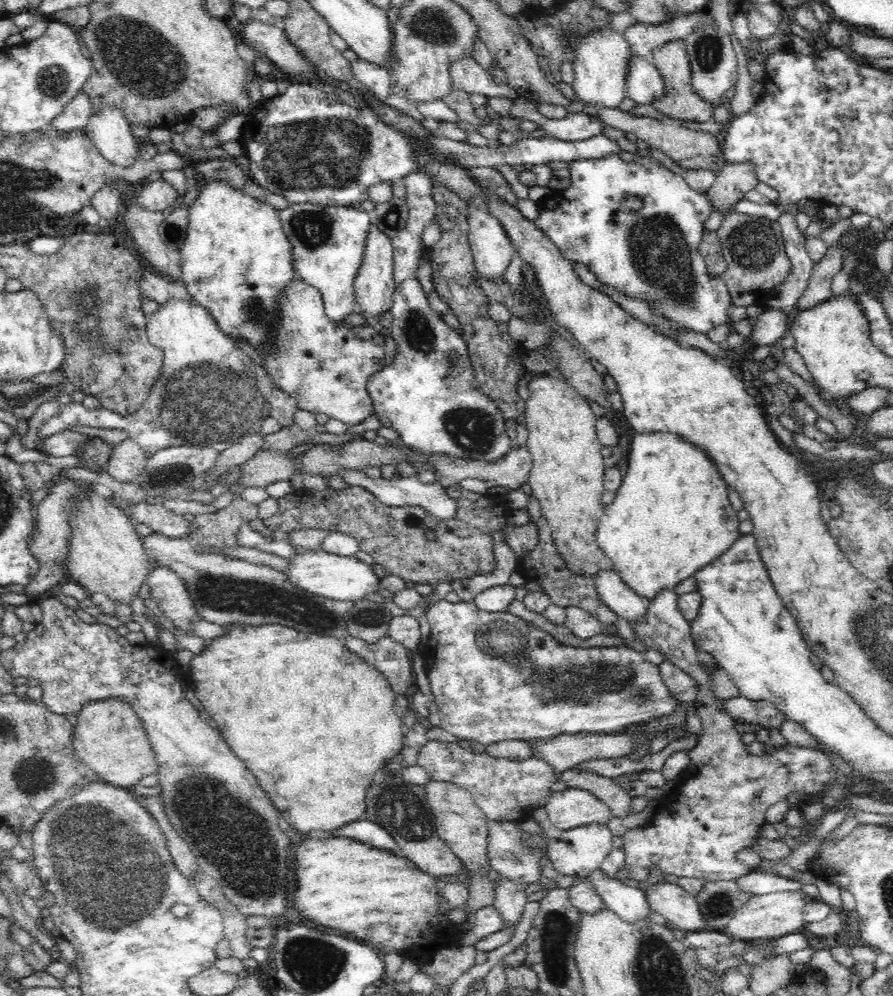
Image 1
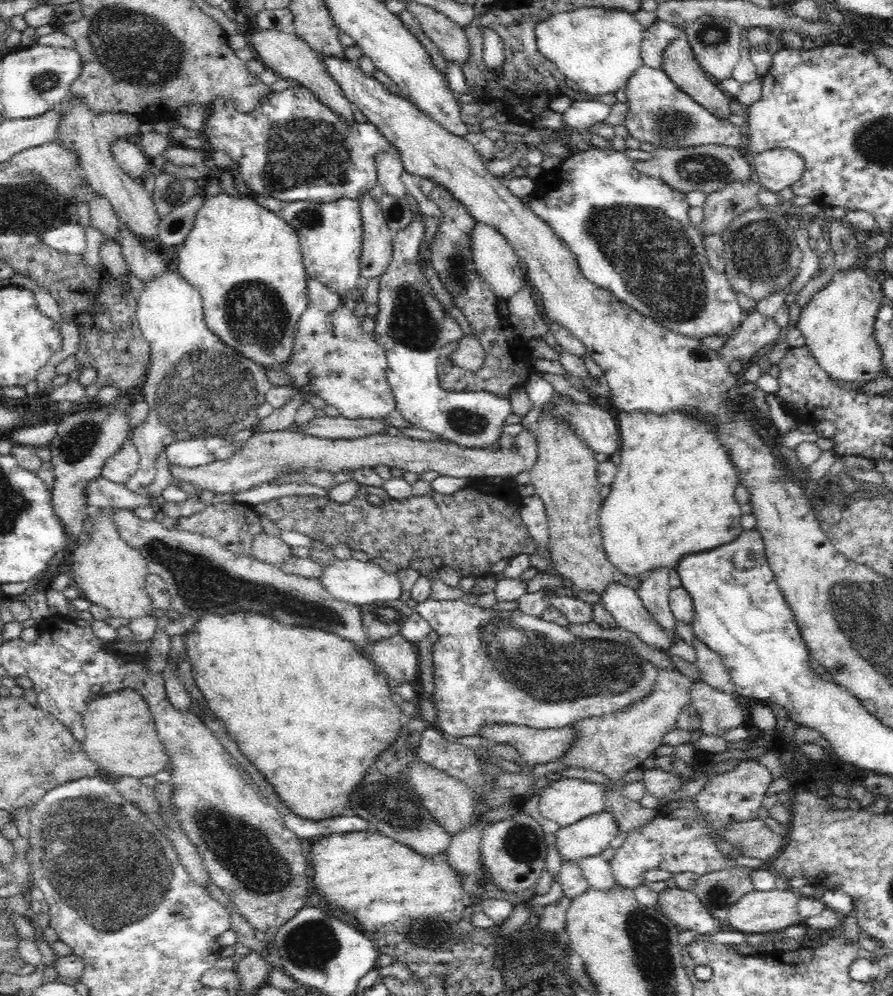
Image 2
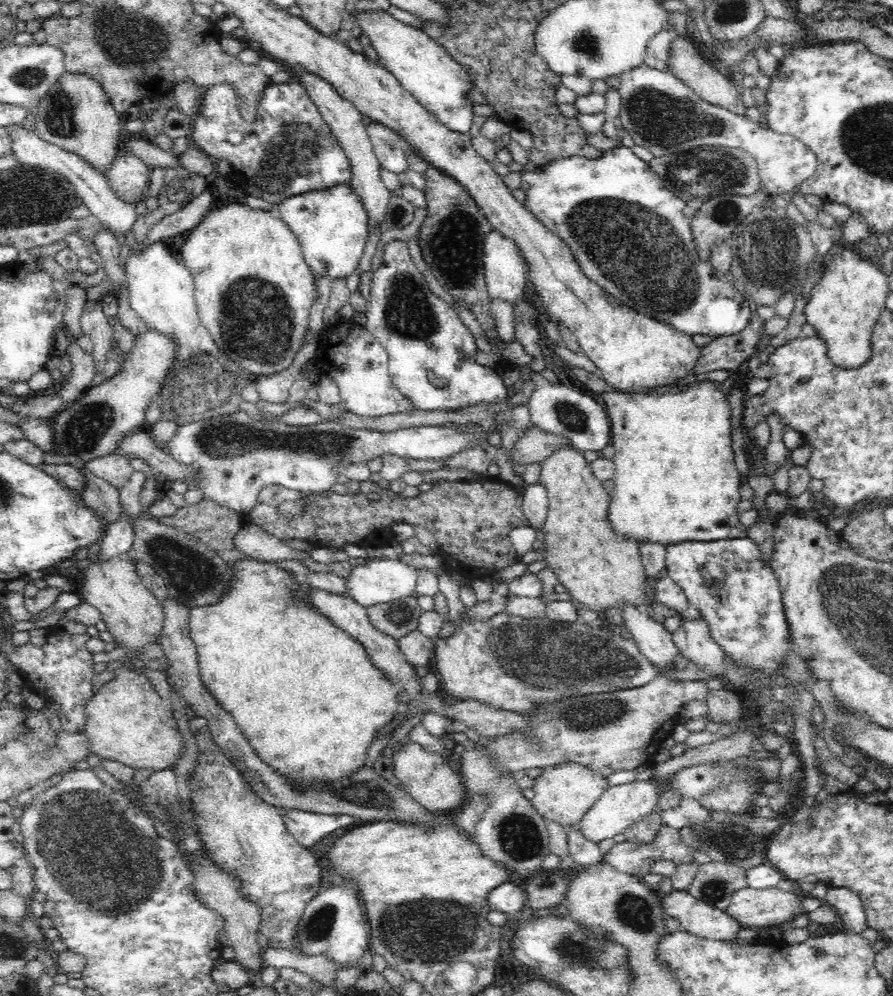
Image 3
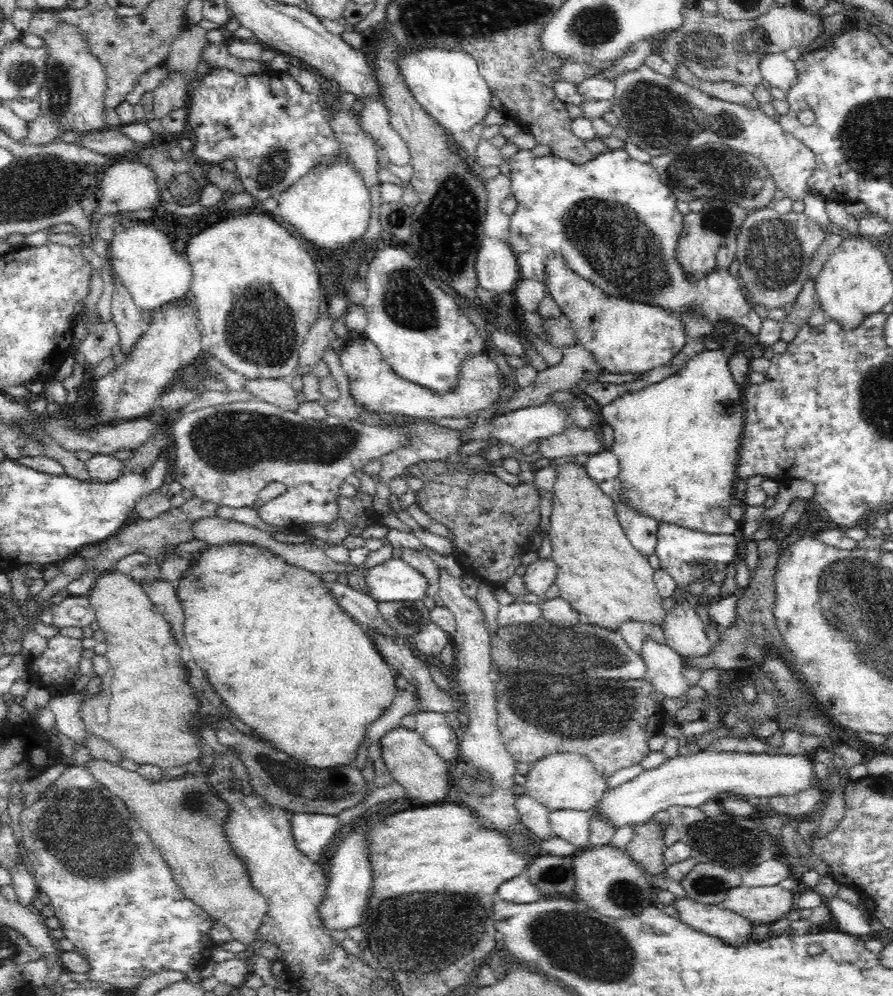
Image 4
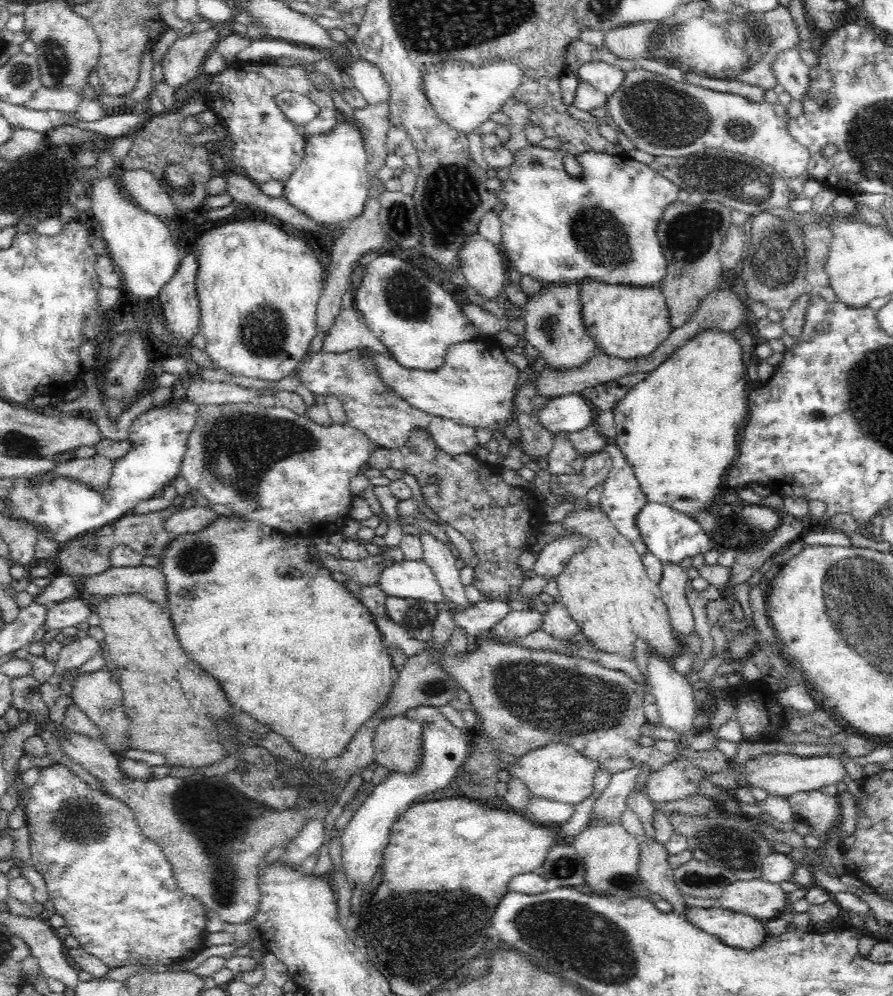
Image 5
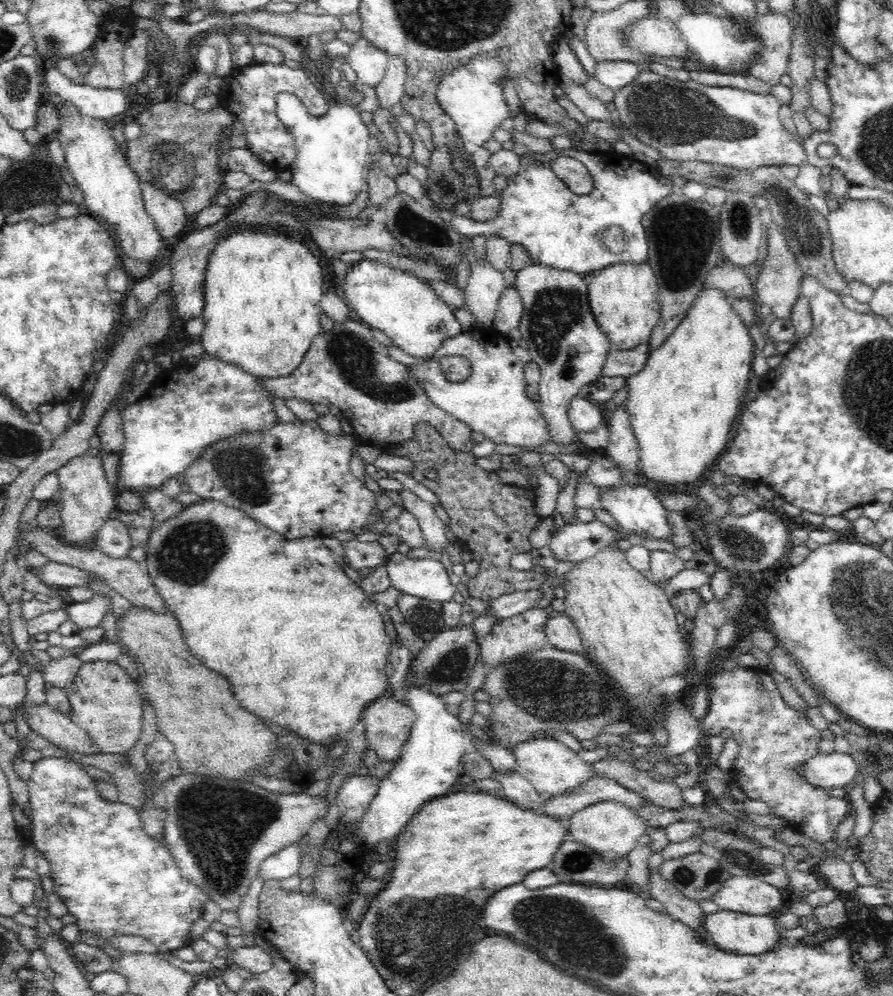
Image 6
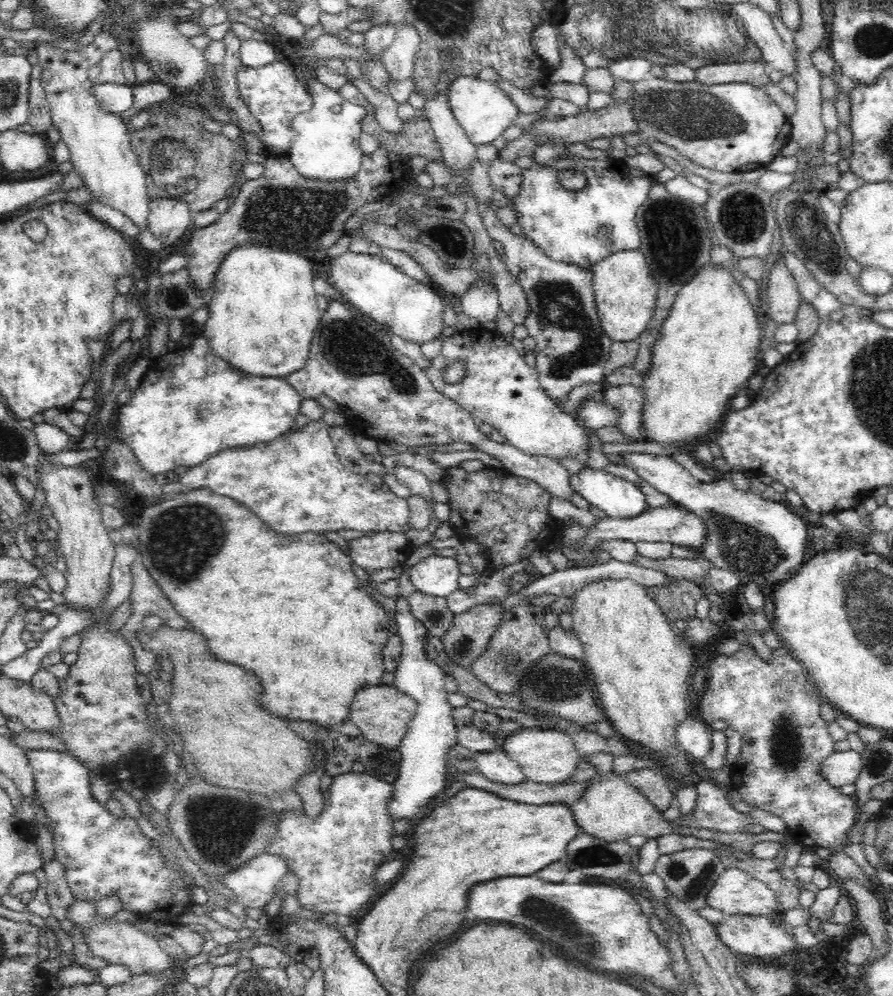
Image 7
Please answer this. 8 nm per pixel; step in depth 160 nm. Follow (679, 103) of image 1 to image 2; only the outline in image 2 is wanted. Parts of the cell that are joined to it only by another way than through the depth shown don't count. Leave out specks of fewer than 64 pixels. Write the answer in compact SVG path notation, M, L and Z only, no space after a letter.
M683 33L666 47L664 54L662 54L662 62L662 70L671 79L671 82L674 82L674 85L678 86L678 89L682 93L690 97L695 104L702 105L702 108L708 109L715 117L728 119L732 114L730 111L730 103L733 98L724 92L719 84L707 78L706 72L702 70L700 63L694 57L686 34Z

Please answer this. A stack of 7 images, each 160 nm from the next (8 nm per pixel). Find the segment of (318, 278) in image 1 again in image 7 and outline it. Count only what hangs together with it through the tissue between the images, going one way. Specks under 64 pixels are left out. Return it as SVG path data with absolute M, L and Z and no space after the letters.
M307 66L299 70L301 77L308 79L311 98L314 100L312 108L306 113L298 114L290 122L295 132L288 158L298 169L302 177L320 181L343 181L353 177L360 170L362 157L365 155L360 149L360 134L362 119L366 116L366 109L356 103L350 103L329 87L320 83Z

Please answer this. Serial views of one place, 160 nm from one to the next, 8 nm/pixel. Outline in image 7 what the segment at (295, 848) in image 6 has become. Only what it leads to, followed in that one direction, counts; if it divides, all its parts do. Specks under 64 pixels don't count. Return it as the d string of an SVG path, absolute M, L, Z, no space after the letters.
M264 852L226 873L221 882L235 892L243 907L262 910L272 900L276 884L287 872L287 860Z

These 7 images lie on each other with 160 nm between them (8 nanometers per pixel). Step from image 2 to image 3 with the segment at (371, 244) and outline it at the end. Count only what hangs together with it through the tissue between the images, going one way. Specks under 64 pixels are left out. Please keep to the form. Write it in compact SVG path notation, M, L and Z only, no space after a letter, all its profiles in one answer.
M297 65L296 68L290 68L290 70L296 74L300 84L306 88L309 98L317 106L322 118L325 119L326 126L330 127L330 130L336 135L337 141L341 143L341 147L345 150L345 155L349 158L351 166L350 185L356 195L360 197L367 216L370 216L370 228L374 228L374 224L385 220L385 212L387 211L391 192L382 183L382 179L380 179L380 163L376 158L376 153L367 133L367 126L362 123L363 114L352 102L345 100L340 94L337 94L325 79L319 78L318 75L312 74L310 71Z

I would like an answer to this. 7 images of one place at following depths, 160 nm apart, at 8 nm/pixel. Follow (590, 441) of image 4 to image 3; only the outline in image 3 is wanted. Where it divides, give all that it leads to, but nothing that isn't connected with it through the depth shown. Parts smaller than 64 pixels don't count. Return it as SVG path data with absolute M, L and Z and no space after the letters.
M530 427L524 436L520 438L511 451L508 451L509 460L516 465L541 464L552 452L556 452L562 445L574 448L573 443L566 436L559 436L541 430L538 427Z

